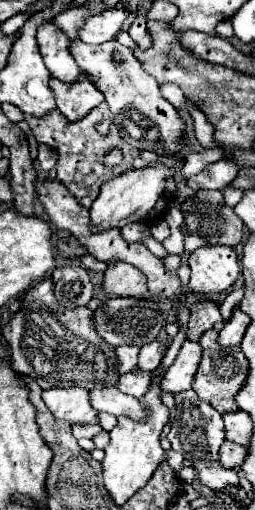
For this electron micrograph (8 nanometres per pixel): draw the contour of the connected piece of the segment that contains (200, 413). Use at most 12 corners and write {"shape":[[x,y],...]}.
{"shape":[[193,391],[175,397],[167,439],[215,491],[239,487],[219,465],[221,413]]}

